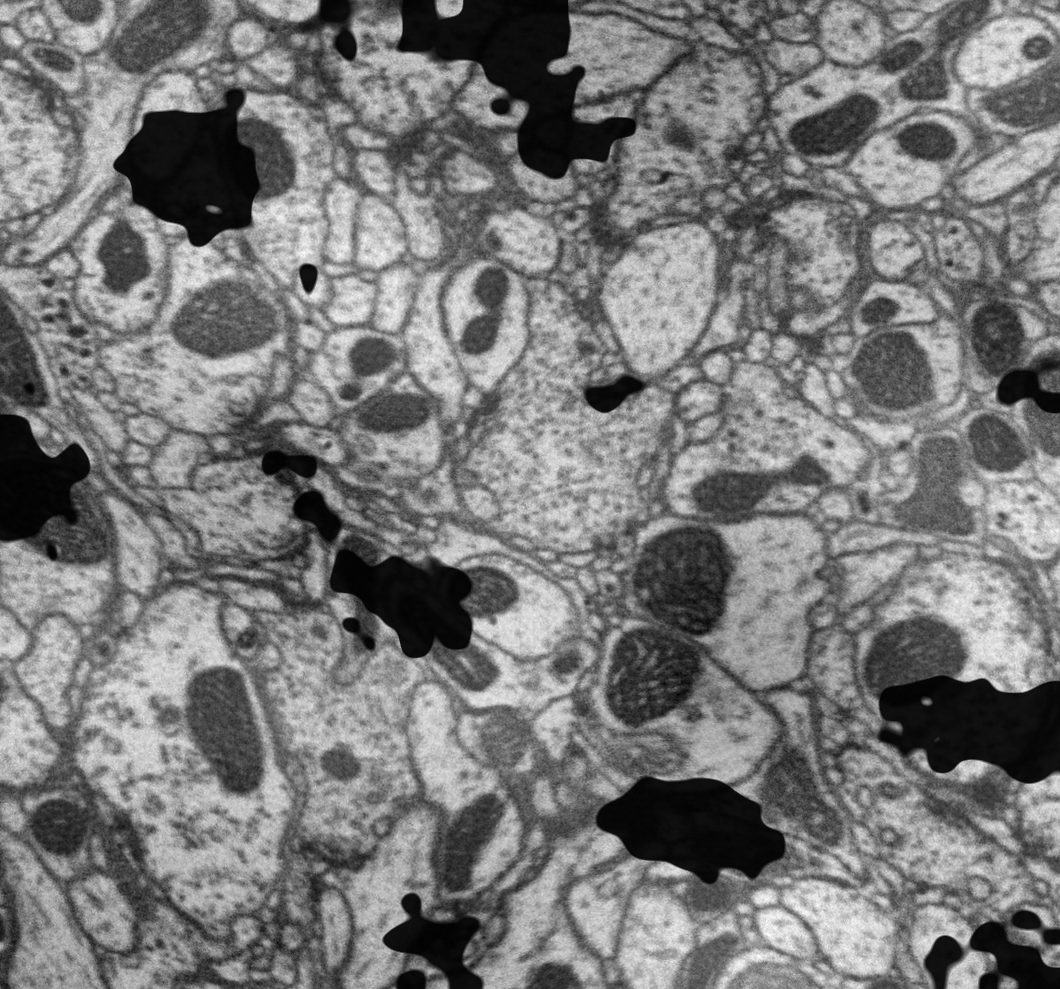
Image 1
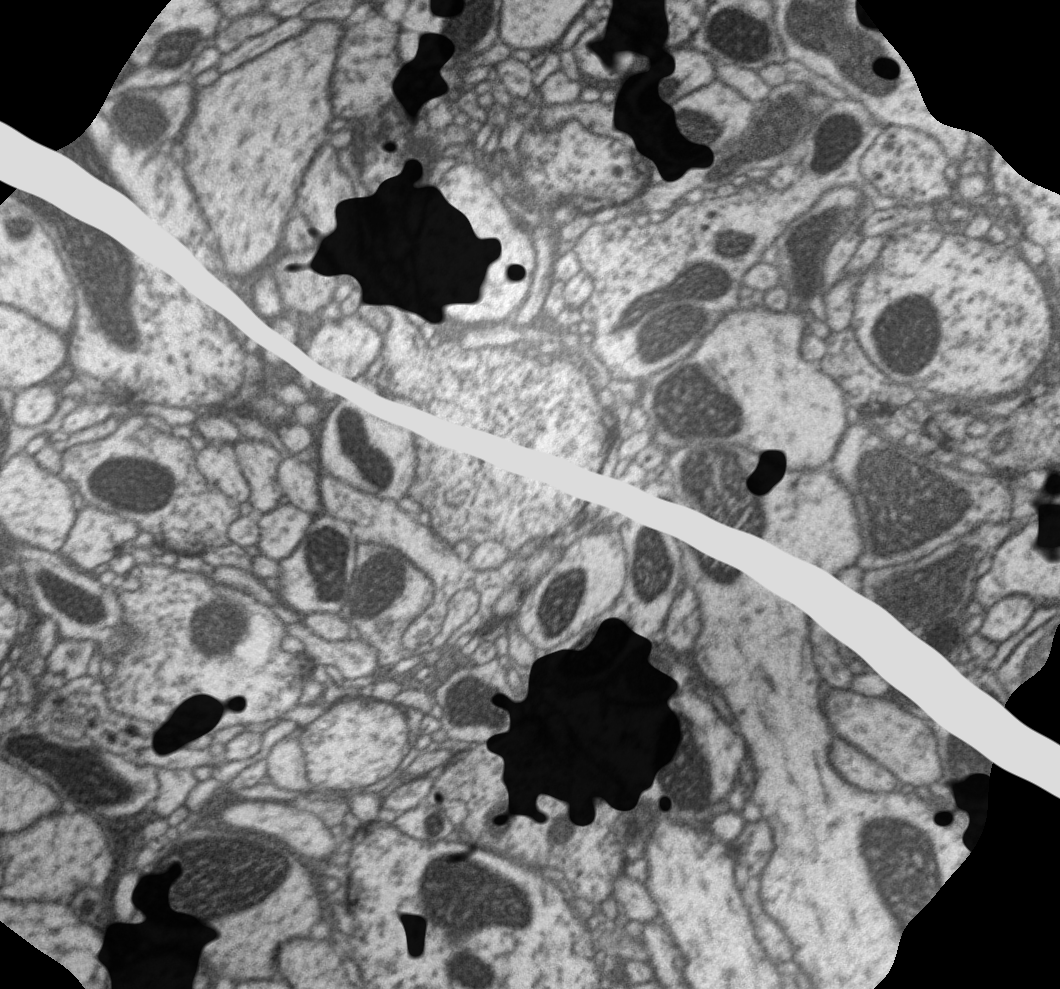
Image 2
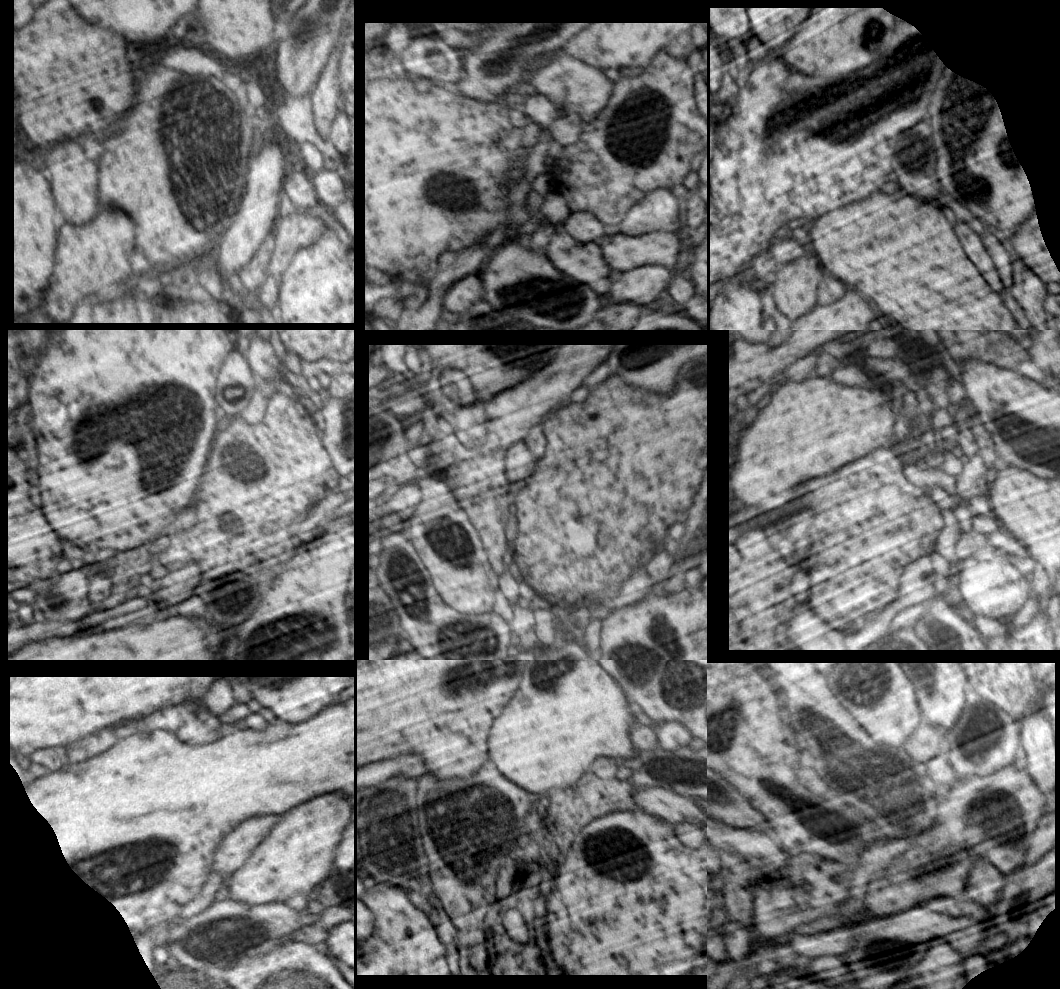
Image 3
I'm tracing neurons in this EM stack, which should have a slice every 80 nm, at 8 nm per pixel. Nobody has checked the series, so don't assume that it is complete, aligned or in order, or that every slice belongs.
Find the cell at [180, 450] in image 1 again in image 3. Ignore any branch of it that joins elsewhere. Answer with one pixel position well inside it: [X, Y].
[290, 236]

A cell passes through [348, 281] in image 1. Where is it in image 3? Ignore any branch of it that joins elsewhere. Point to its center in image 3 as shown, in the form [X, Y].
[579, 261]

